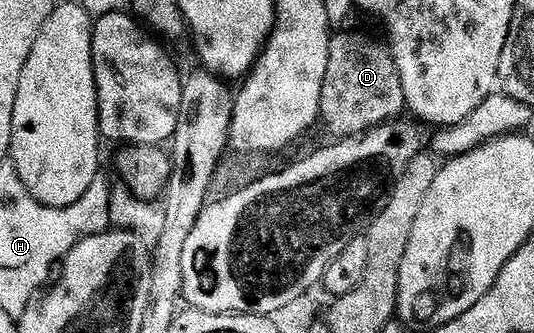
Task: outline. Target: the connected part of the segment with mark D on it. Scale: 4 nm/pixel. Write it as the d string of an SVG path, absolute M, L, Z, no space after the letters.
M341 32L329 42L327 58L327 74L323 78L323 94L321 95L320 123L330 132L330 137L344 138L358 136L381 124L398 119L406 111L403 82L399 78L399 70L395 66L395 58L384 43L372 40L361 32Z

